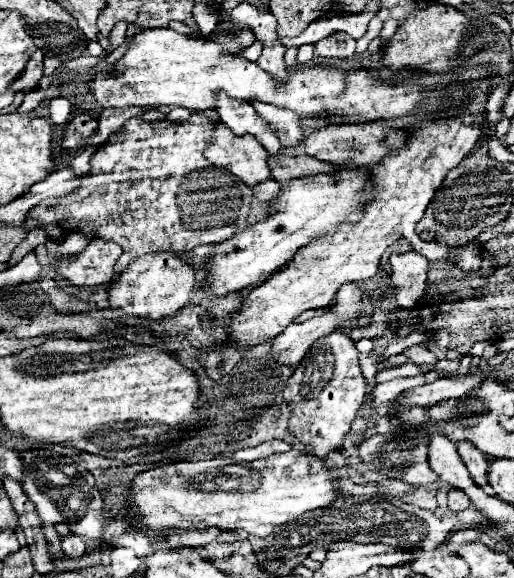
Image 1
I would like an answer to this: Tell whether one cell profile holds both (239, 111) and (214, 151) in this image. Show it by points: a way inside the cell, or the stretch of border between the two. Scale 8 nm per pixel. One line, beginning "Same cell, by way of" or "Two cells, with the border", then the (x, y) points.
Two cells, with the border (217, 119), (228, 127), (229, 130), (236, 133), (236, 135), (252, 135), (264, 147)

